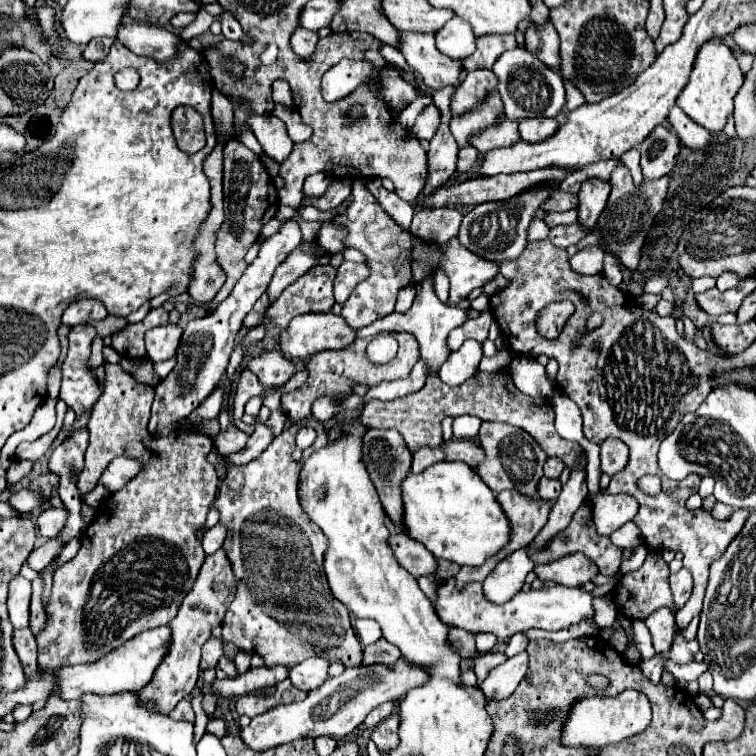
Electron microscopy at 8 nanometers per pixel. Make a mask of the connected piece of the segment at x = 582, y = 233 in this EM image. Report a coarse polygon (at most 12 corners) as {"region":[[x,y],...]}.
{"region":[[579,223],[557,225],[551,229],[549,239],[553,245],[567,249],[585,239]]}

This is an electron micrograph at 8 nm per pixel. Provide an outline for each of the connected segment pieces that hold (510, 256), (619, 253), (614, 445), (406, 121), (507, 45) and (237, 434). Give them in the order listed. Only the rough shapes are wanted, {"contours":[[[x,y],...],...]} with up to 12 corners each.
{"contours":[[[529,187],[481,203],[461,221],[459,241],[501,265],[527,247],[529,225],[557,191]],[[619,163],[597,221],[601,247],[635,271],[669,179],[635,185]],[[617,439],[601,443],[601,469],[615,475],[625,467],[629,449]],[[429,97],[413,101],[399,115],[399,125],[411,129]],[[483,35],[463,59],[467,71],[491,69],[501,53],[517,47],[515,35]],[[233,423],[213,443],[221,455],[237,453],[249,435]]]}

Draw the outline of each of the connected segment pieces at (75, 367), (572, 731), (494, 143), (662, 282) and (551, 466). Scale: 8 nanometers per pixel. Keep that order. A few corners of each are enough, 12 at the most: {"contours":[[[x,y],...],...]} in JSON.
{"contours":[[[93,325],[69,331],[61,399],[81,417],[105,391],[105,369],[89,367]],[[625,689],[577,699],[565,747],[601,749],[649,727],[651,703]],[[501,121],[473,139],[487,153],[519,141],[519,123]],[[661,276],[649,279],[644,285],[645,293],[661,294],[668,287]],[[547,459],[545,477],[559,479],[563,461]]]}

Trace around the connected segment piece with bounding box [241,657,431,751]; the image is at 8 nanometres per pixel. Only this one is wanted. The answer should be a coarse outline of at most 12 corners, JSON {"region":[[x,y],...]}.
{"region":[[407,663],[357,665],[241,729],[253,751],[349,735],[429,681]]}

